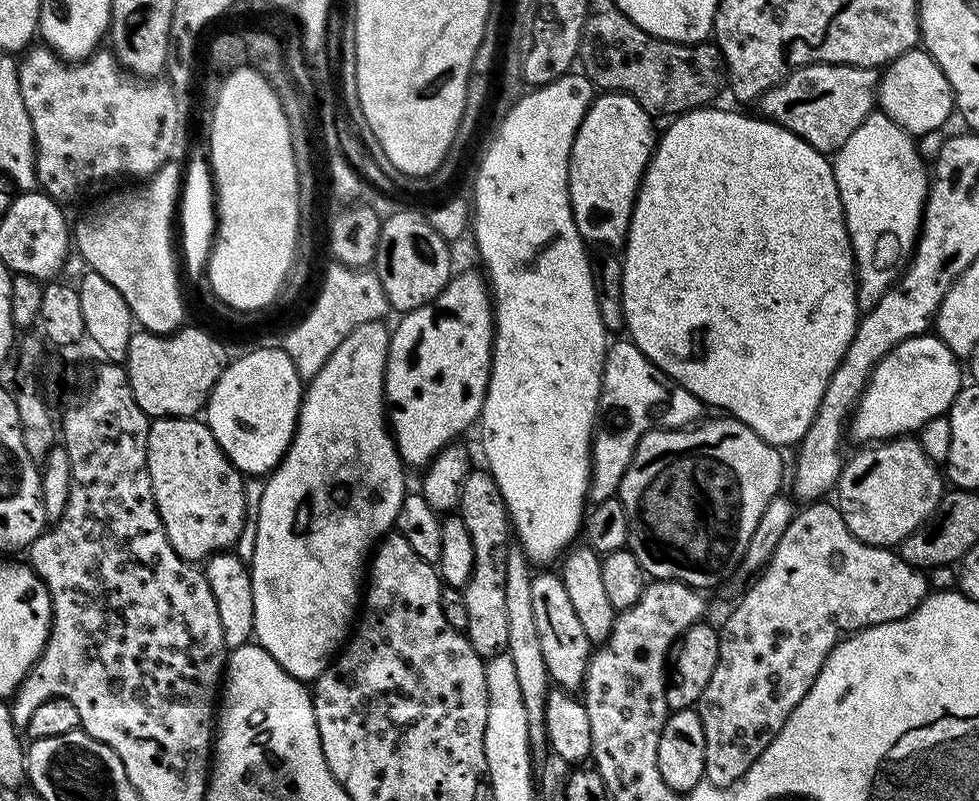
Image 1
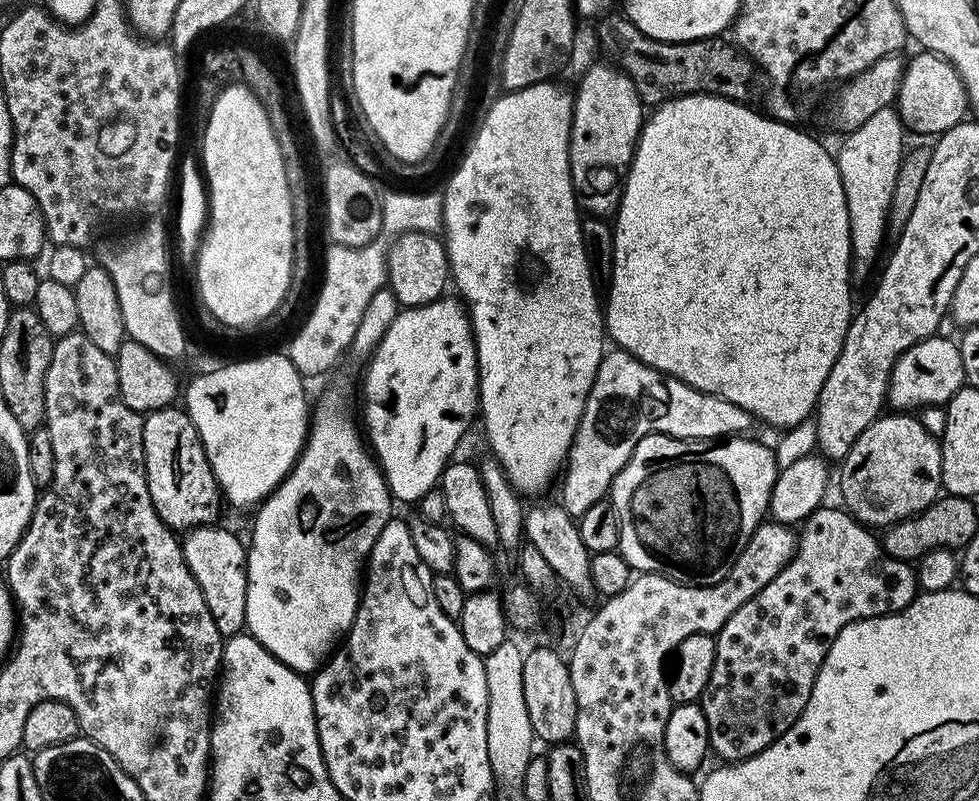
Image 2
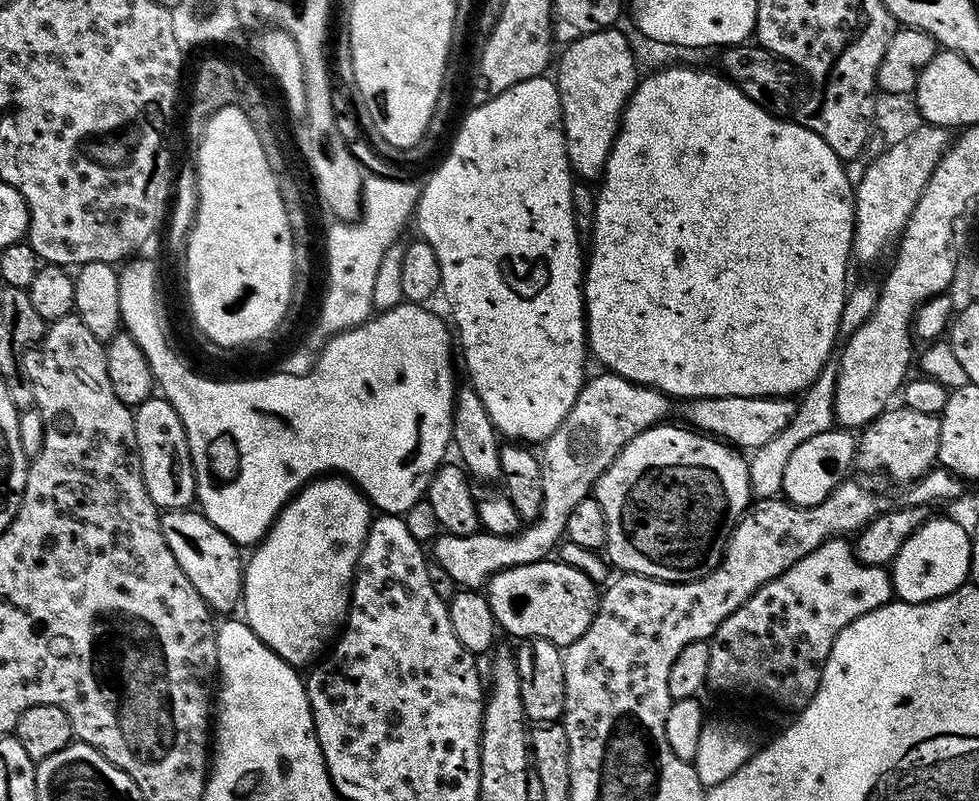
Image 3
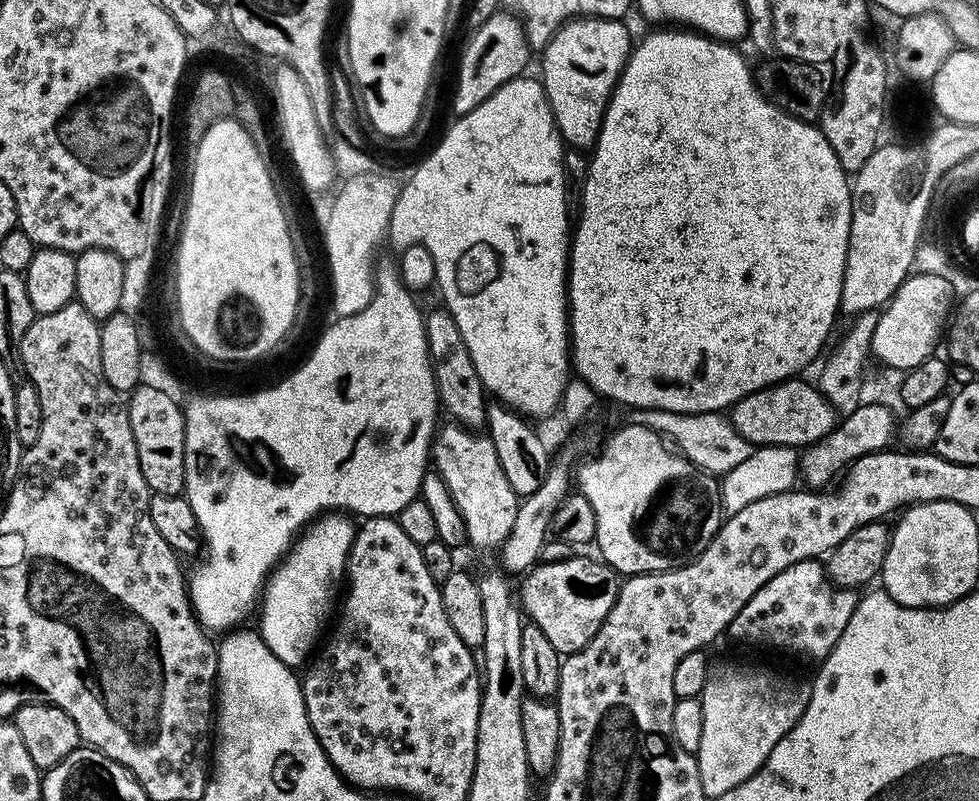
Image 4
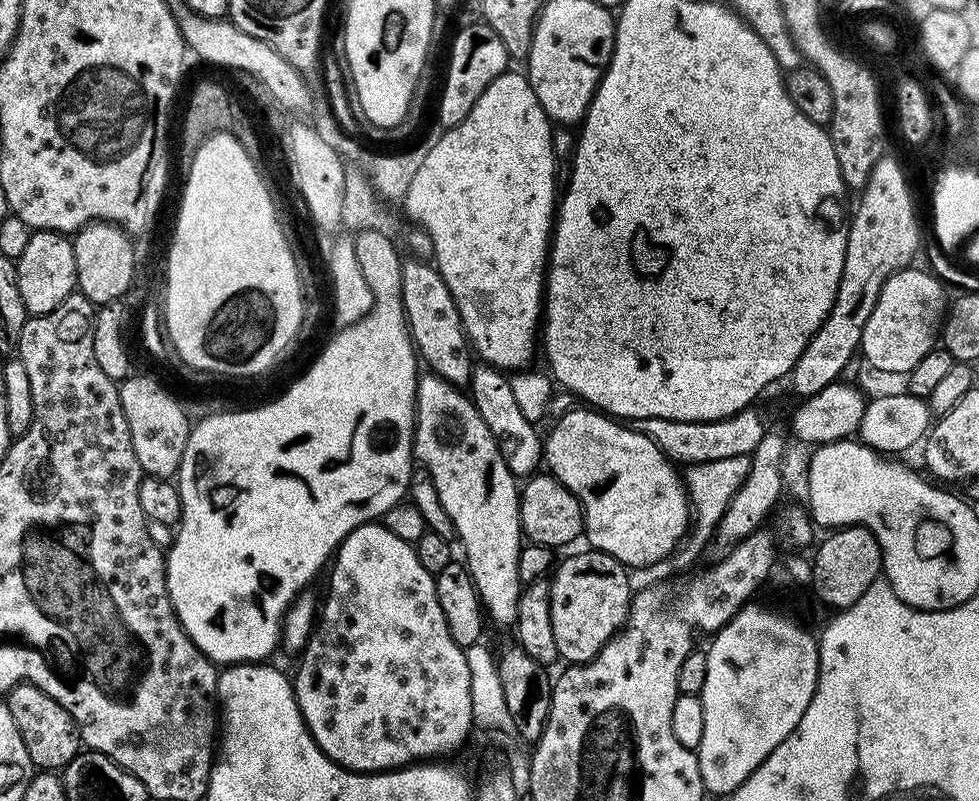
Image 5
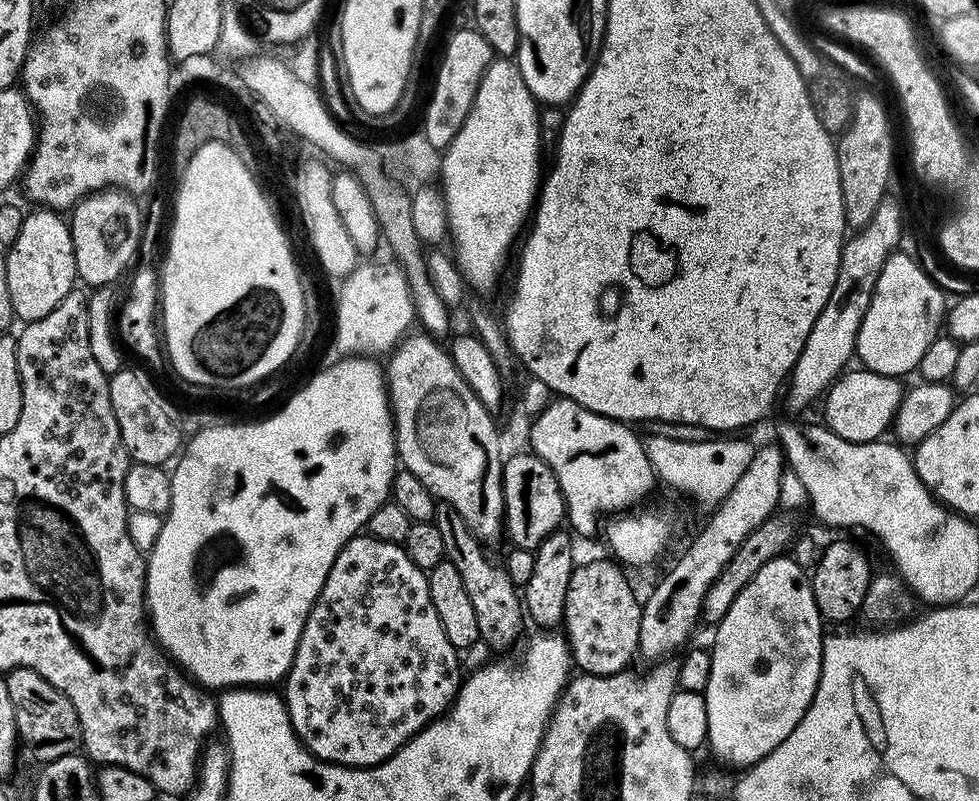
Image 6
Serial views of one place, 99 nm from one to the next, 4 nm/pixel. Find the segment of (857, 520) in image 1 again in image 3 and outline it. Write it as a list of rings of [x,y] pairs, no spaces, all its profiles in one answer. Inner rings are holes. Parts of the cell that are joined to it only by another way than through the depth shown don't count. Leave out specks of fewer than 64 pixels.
[[[892,406],[864,425],[856,445],[855,467],[864,472],[881,472],[903,486],[922,478],[937,463],[940,418],[903,406]]]

